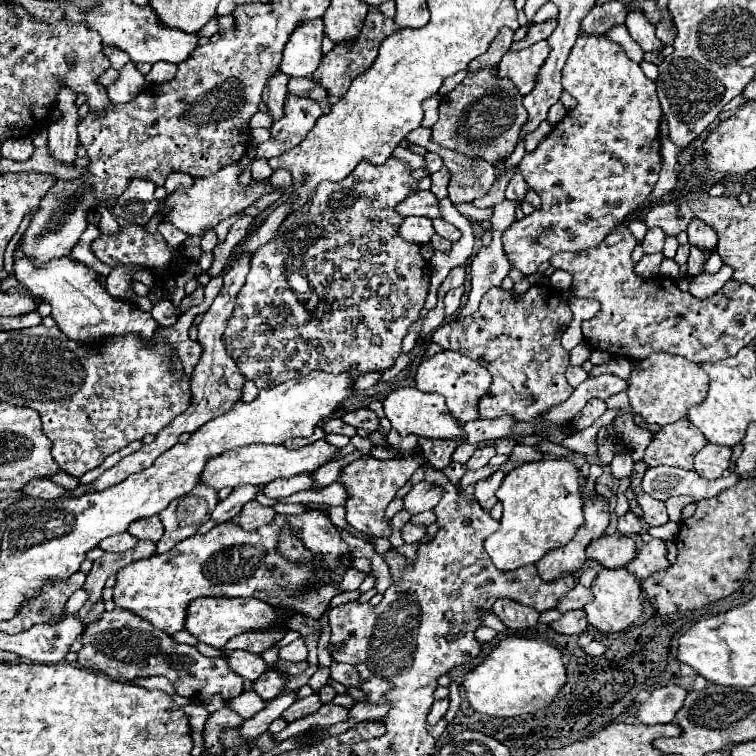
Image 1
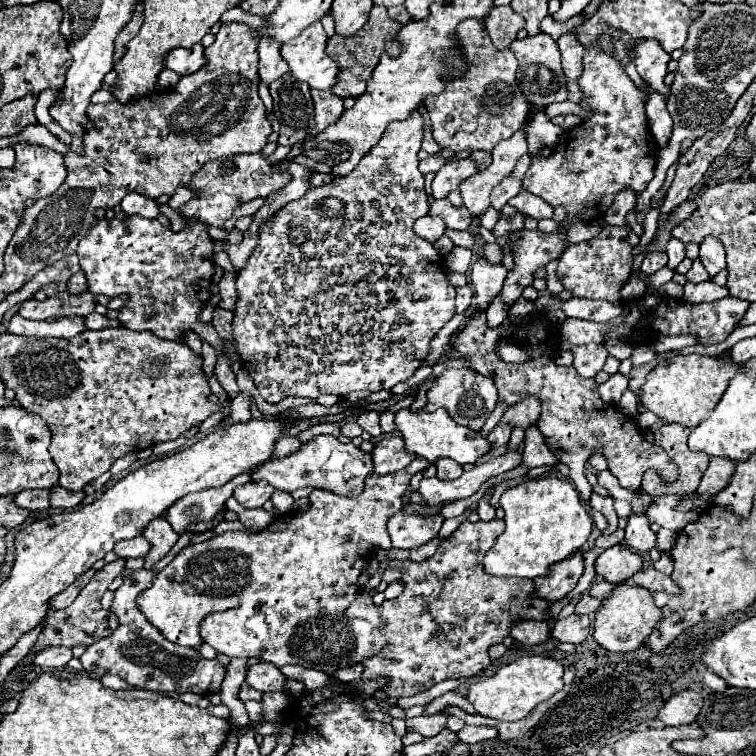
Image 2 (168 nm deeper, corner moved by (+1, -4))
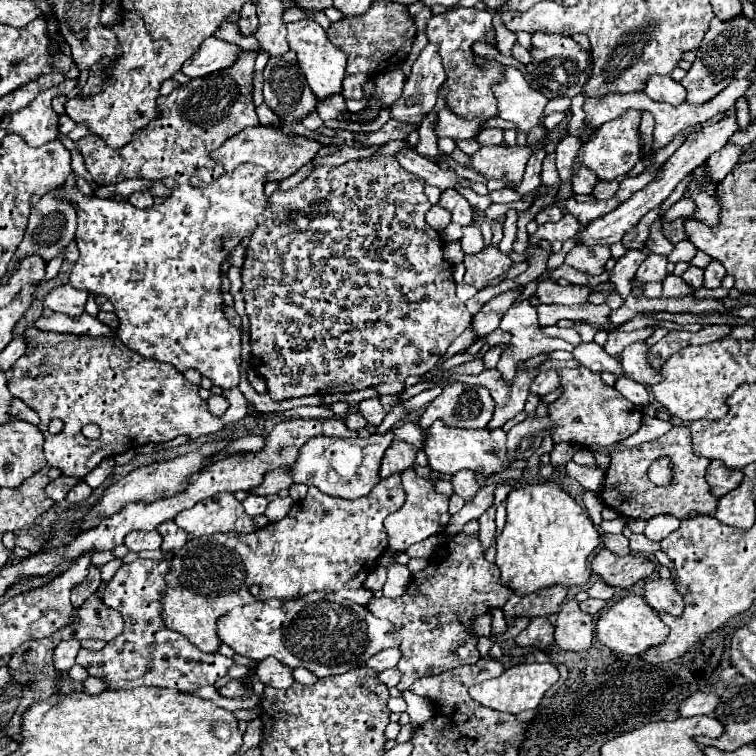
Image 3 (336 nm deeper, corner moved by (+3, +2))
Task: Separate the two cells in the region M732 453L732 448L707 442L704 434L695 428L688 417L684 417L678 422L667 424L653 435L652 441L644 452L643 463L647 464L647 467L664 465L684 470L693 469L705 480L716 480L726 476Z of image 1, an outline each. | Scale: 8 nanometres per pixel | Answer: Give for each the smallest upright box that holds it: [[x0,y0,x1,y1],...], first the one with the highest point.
[[643,417,706,470],[693,442,732,480]]

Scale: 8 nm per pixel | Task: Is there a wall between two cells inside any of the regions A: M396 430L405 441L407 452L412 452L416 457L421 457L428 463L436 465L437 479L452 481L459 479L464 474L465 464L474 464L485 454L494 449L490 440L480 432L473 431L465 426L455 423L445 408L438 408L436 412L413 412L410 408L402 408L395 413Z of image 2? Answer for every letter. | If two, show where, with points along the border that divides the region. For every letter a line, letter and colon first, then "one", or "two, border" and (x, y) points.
A: two, border (436, 464), (440, 458), (449, 458), (462, 466)

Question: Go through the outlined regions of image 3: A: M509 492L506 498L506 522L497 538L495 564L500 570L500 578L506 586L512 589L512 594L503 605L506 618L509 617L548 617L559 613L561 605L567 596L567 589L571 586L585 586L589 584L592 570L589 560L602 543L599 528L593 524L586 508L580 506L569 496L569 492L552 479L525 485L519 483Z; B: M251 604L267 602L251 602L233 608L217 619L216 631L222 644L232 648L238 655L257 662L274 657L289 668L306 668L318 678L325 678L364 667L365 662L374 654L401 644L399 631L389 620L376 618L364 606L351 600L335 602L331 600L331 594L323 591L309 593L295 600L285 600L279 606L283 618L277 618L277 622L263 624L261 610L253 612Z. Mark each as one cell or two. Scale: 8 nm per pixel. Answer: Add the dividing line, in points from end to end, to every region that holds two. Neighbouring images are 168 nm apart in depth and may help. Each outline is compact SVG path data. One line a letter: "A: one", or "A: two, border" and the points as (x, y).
A: two, border (568, 586), (553, 584), (536, 589), (531, 593), (521, 594), (513, 592)
B: one

